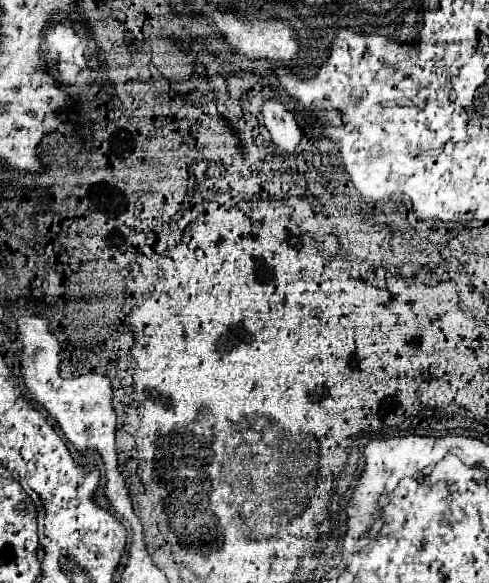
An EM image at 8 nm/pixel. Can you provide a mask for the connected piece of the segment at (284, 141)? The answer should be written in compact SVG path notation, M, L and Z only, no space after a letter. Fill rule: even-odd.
M265 100L261 114L273 138L273 144L285 152L293 152L301 142L301 130L295 116L277 100Z

